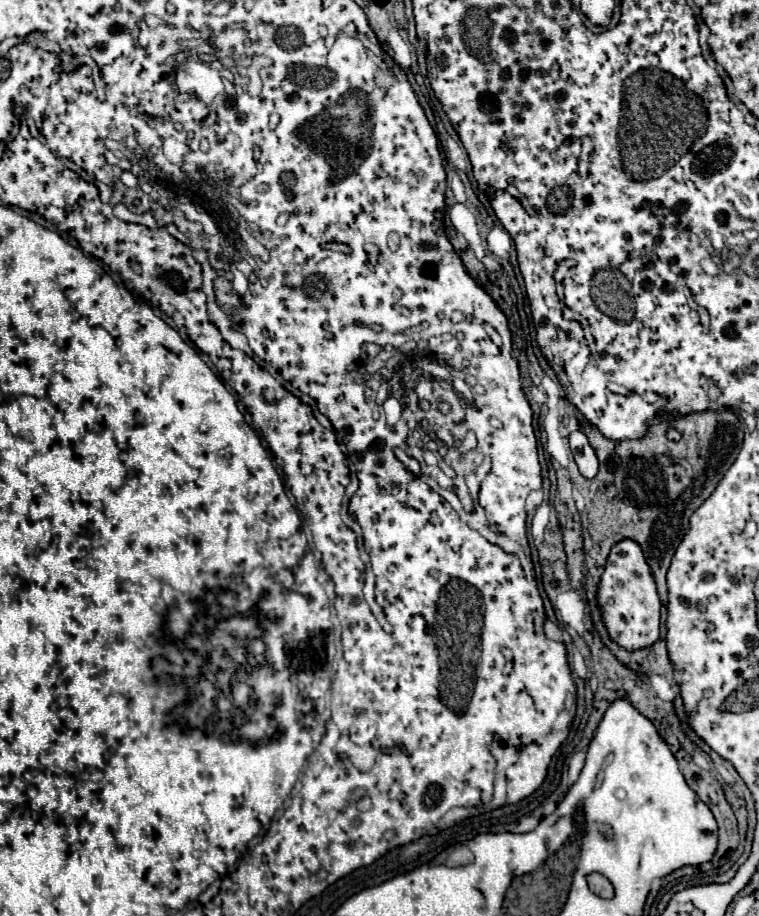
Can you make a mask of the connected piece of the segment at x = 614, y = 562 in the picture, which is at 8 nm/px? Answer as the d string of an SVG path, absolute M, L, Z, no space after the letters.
M632 540L618 542L606 562L606 570L600 576L596 590L596 600L602 612L602 622L608 630L610 640L618 646L636 652L652 646L658 638L658 618L660 618L660 600L656 594L656 584L648 564L642 558L642 548Z

